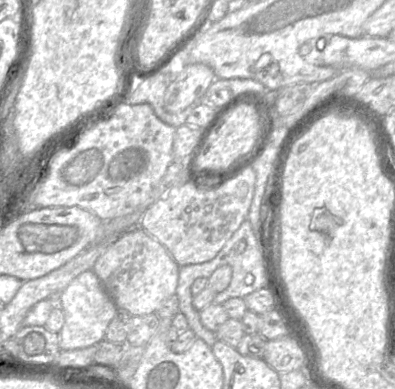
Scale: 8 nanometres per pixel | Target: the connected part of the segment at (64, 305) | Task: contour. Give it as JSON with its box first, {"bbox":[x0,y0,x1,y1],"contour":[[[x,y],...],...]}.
{"bbox":[58,270,117,351],"contour":[[[92,270],[81,273],[58,295],[58,305],[64,313],[64,325],[58,333],[62,351],[87,348],[103,341],[108,325],[117,312],[115,303]]]}

